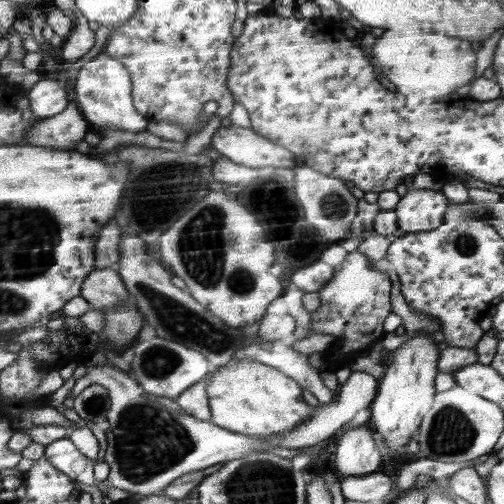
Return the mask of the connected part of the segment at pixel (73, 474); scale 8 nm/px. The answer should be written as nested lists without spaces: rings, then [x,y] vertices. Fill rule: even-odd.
[[[68,436],[46,445],[44,456],[48,462],[70,478],[88,485],[94,484],[95,463],[82,454]]]

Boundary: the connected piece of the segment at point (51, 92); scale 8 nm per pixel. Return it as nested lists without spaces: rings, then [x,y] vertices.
[[[41,79],[26,92],[30,108],[40,119],[48,118],[62,112],[68,103],[67,90],[60,86],[58,80]]]

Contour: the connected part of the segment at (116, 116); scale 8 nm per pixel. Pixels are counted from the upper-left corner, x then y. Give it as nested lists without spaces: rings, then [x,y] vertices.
[[[102,53],[80,67],[75,82],[77,106],[85,119],[101,128],[128,130],[137,133],[148,127],[150,120],[138,112],[133,102],[133,84],[129,69],[117,58]]]

